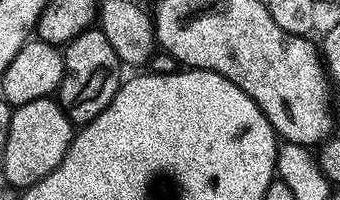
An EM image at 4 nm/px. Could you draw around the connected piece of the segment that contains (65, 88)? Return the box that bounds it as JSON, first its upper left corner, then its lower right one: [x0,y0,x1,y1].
[56,29,124,124]

